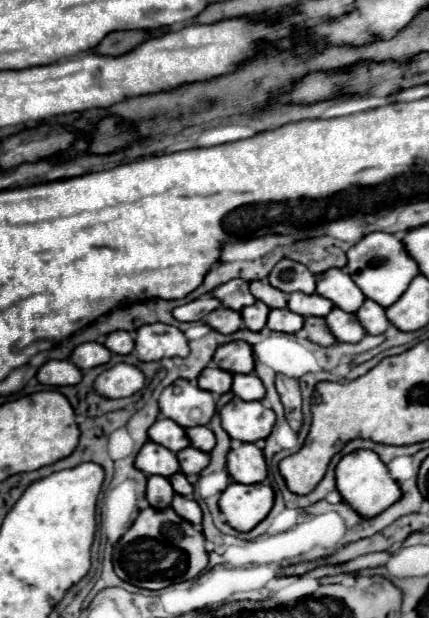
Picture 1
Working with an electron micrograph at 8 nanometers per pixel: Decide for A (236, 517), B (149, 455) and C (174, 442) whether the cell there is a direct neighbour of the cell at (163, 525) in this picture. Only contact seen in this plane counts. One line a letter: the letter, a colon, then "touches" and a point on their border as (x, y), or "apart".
A: apart
B: apart
C: apart

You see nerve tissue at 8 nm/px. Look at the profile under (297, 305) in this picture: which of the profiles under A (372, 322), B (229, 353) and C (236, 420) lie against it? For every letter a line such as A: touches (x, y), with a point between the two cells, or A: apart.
A: apart
B: apart
C: apart

